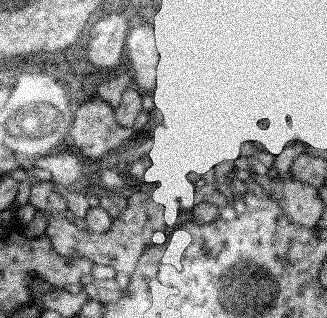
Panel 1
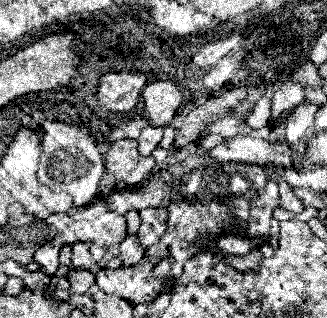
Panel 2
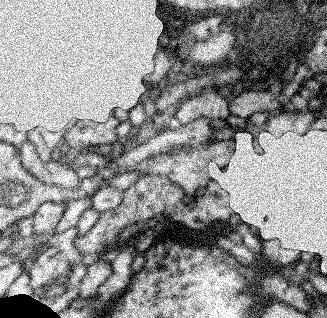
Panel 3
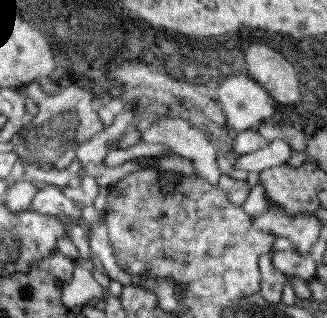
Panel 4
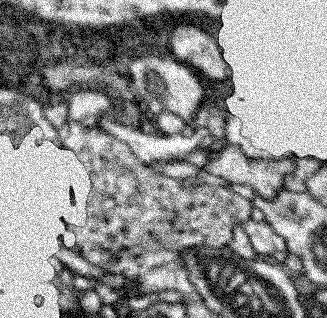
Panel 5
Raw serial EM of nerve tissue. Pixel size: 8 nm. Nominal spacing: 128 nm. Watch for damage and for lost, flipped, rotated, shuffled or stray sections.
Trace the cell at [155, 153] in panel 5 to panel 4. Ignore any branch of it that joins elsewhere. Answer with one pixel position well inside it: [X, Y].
[276, 154]

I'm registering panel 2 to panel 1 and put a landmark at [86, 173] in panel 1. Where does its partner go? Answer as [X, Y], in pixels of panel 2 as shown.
[130, 202]

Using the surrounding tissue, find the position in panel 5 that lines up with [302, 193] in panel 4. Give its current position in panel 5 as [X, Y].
[250, 166]

